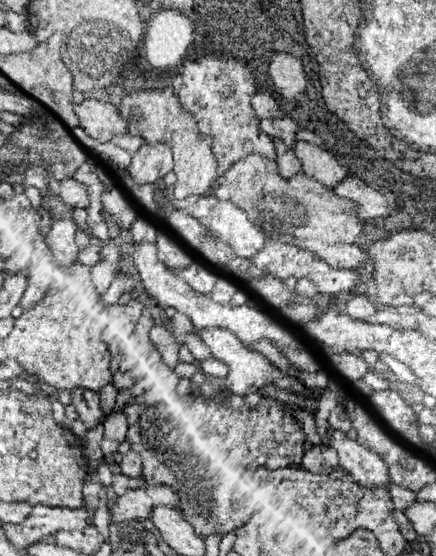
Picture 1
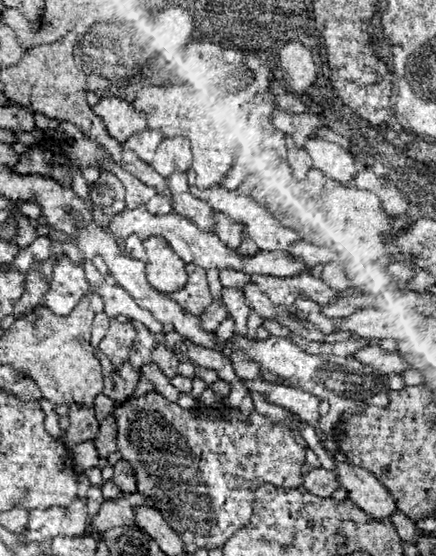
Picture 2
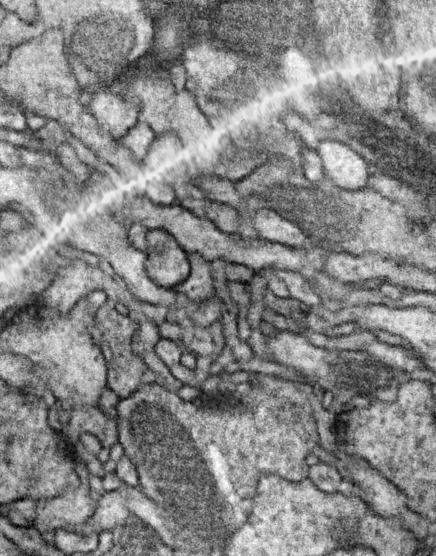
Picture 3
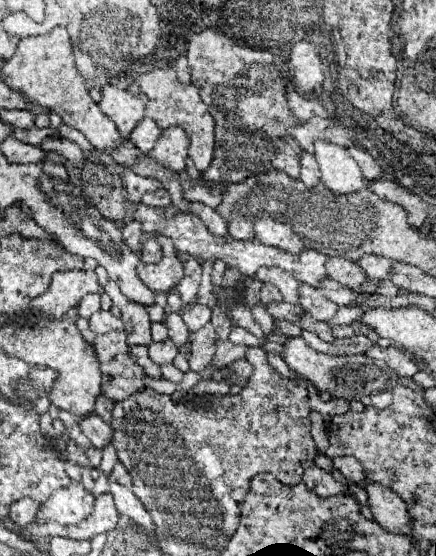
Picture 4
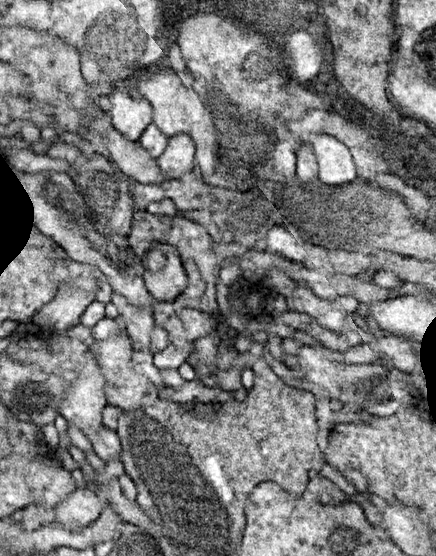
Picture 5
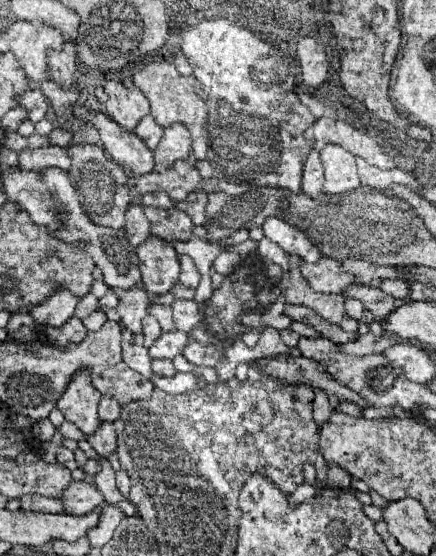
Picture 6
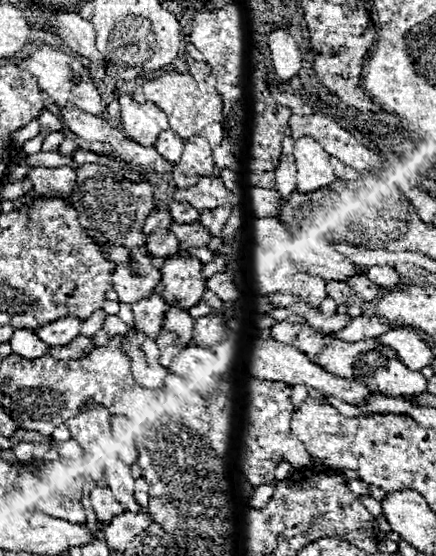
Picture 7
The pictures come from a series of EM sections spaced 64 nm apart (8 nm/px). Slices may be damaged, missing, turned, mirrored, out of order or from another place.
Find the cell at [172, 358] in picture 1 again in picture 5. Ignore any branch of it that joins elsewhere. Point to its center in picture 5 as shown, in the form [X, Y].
[170, 359]

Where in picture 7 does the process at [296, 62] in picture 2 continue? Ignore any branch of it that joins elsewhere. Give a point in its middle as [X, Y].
[287, 56]

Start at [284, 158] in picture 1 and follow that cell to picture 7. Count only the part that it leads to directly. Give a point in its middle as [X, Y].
[287, 170]

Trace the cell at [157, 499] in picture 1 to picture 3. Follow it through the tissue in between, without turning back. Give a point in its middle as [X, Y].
[112, 508]

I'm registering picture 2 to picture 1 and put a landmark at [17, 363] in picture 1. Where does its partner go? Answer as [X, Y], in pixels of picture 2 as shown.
[6, 373]

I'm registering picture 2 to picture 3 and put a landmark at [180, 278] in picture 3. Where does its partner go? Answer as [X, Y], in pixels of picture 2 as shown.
[177, 286]

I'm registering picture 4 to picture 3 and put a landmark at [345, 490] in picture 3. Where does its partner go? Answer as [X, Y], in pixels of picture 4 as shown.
[339, 493]

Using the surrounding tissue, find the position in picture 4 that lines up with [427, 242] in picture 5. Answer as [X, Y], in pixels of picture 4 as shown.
[432, 250]

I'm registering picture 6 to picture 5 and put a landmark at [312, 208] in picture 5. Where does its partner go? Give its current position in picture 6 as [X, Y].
[317, 216]

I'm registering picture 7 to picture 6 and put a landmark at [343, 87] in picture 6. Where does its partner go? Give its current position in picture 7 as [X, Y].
[315, 81]

